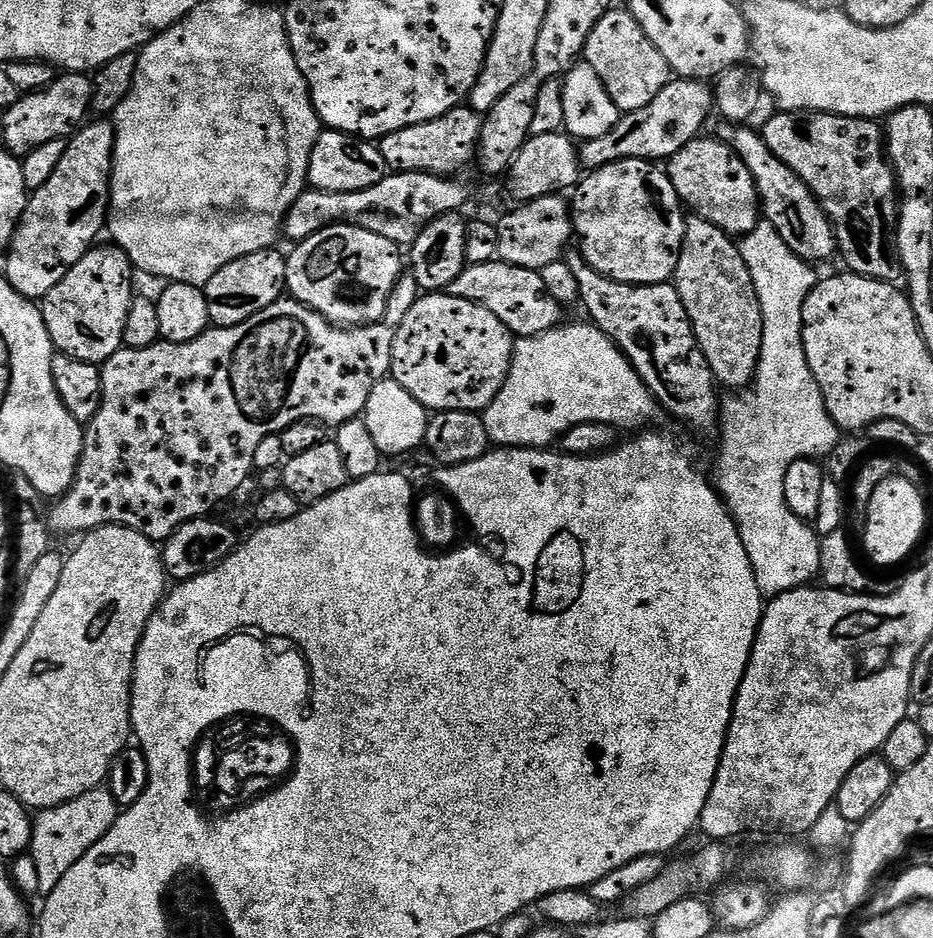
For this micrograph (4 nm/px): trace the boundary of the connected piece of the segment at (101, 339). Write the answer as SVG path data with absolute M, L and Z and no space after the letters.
M100 247L91 248L68 271L66 278L62 278L62 282L58 282L58 286L44 296L42 311L52 343L63 355L103 365L104 361L124 347L126 314L130 314L134 299L134 265L120 248Z

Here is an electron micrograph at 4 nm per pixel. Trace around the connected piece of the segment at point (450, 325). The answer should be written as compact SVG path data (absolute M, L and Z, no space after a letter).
M424 294L414 302L414 306L410 306L410 314L406 314L402 326L398 326L390 376L422 407L433 413L454 410L483 413L506 382L512 365L513 347L514 337L510 329L480 304L447 294Z

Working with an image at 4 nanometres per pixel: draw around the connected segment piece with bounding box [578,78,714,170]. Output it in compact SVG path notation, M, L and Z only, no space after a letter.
M673 78L661 90L658 98L654 98L654 102L642 106L642 110L623 113L610 134L583 141L578 148L581 165L585 169L595 170L619 160L667 162L674 154L678 154L678 150L703 133L700 131L708 115L713 115L713 112L714 88L711 83Z

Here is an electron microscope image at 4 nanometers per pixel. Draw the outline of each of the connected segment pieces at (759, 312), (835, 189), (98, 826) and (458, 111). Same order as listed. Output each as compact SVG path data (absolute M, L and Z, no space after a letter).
M695 214L689 215L674 283L682 298L682 306L686 306L686 314L694 326L698 346L702 346L702 354L706 354L706 362L710 362L710 370L716 376L717 385L725 389L732 388L728 390L747 389L756 376L756 367L762 354L766 309L760 304L754 290L754 278L750 278L746 262L742 262L737 241L718 226L714 226L714 222Z
M785 112L775 113L762 127L766 146L772 153L816 196L816 201L832 223L836 232L839 251L857 276L868 276L872 280L896 282L901 279L900 255L896 249L896 218L898 215L898 185L892 165L886 155L886 132L879 128L876 120L863 120L857 116L835 116L829 112Z
M101 786L56 808L45 808L35 813L30 857L36 867L36 884L40 887L41 897L47 898L54 886L62 882L66 870L70 870L70 866L74 866L74 862L81 860L86 850L90 850L90 846L97 844L108 833L121 811L112 793Z
M461 106L434 118L430 122L418 122L418 126L406 126L402 130L394 130L394 134L380 137L378 147L382 158L386 158L392 172L429 172L435 176L455 177L468 163L475 161L480 146L480 131L484 121L481 113L470 106Z

